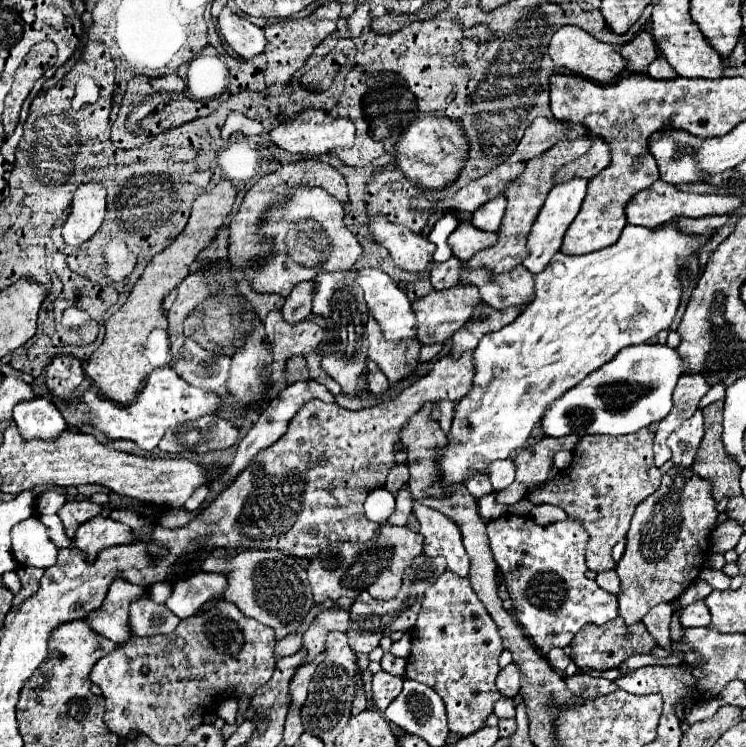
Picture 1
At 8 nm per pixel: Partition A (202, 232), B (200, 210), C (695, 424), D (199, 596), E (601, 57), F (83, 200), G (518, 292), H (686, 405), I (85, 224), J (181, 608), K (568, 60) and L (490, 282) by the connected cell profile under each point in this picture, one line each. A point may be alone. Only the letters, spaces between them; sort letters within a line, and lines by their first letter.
A B
C
D J
E K
F I
G L
H

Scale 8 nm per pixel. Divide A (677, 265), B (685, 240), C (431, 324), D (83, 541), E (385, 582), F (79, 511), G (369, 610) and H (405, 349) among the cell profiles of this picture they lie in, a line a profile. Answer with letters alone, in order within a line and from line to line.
A B
C
D
E
F
G
H

